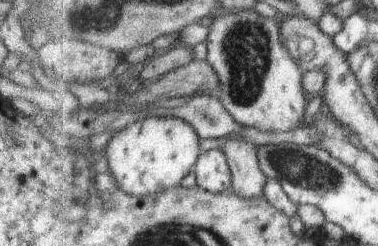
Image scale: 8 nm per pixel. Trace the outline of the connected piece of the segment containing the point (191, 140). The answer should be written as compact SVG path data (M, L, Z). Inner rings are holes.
M148 116L142 120L126 125L117 131L116 136L108 145L105 154L109 172L114 178L115 185L120 190L128 192L130 196L156 196L158 192L170 190L180 186L180 182L194 172L198 160L201 159L200 143L202 139L194 130L194 126L182 118L174 116Z

